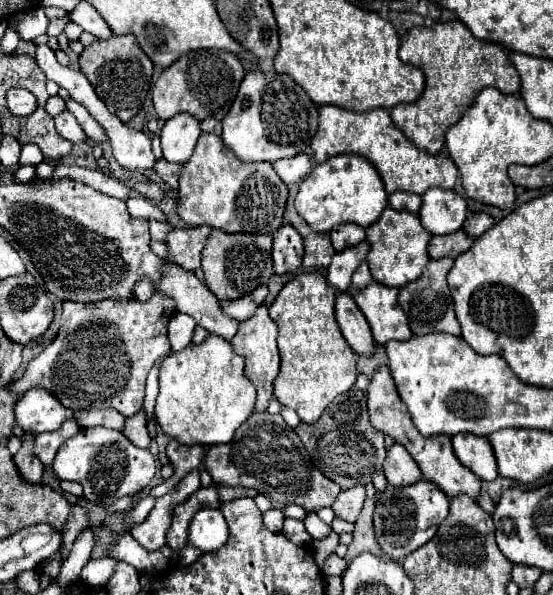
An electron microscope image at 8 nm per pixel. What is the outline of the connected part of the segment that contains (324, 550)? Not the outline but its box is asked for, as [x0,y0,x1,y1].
[313,532,339,568]

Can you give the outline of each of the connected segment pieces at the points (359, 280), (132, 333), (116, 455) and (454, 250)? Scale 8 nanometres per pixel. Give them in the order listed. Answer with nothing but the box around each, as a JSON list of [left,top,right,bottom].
[[353,260,371,288],[11,292,175,416],[53,426,157,506],[427,230,473,258]]

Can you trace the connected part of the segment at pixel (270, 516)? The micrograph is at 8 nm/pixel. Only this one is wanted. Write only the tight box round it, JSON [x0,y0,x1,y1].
[263,508,285,532]

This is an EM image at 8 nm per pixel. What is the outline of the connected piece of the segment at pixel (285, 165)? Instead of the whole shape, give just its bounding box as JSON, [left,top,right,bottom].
[273,152,311,186]

